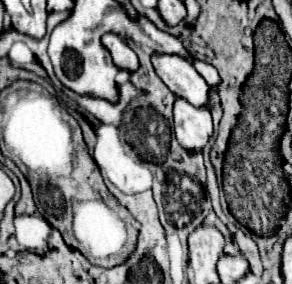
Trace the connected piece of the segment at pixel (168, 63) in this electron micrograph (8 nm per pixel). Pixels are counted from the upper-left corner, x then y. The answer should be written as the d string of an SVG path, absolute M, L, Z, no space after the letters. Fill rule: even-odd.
M152 53L152 65L156 75L166 83L166 87L174 93L184 97L192 105L208 105L208 91L210 85L200 77L194 65L180 57L168 53Z

